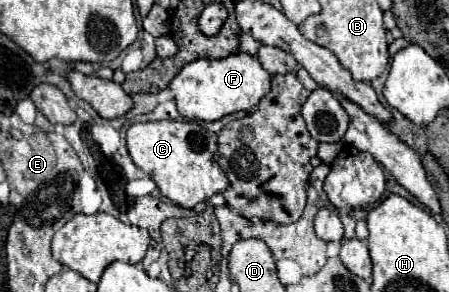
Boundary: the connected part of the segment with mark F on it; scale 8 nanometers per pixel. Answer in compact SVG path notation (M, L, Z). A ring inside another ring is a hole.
M239 52L221 60L199 58L191 64L185 64L169 82L169 88L175 94L177 110L183 118L213 122L227 114L251 110L253 106L257 106L265 96L265 90L269 90L269 82L271 74L261 68L259 60L255 56Z

